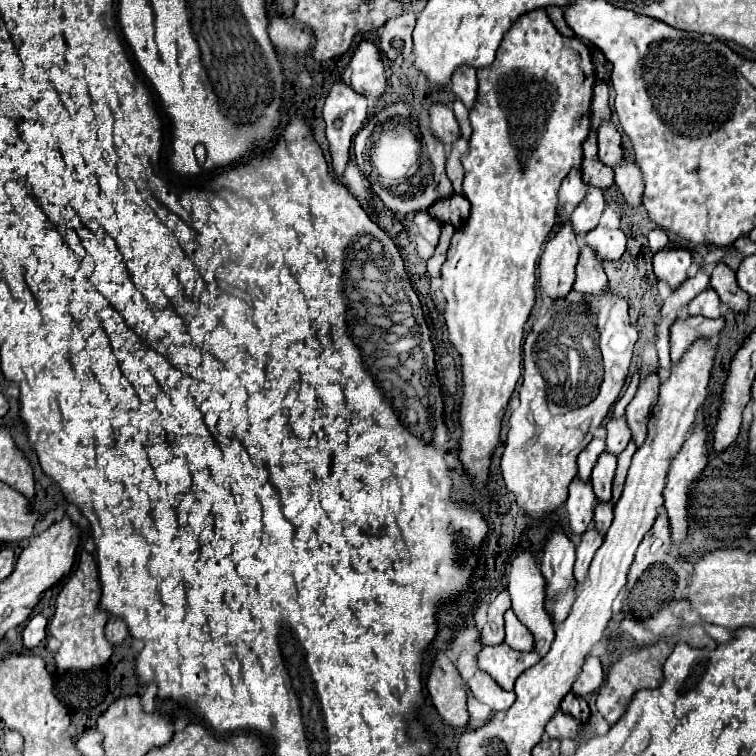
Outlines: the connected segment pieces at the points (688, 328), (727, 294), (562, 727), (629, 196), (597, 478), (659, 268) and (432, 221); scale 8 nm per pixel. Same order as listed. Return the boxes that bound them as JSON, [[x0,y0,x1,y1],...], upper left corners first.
[[670,316,726,362],[710,264,750,312],[546,712,578,740],[614,150,644,208],[592,452,616,504],[654,248,692,290],[414,210,440,246]]

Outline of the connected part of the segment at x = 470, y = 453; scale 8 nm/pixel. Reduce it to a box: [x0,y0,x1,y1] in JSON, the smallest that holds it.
[442,10,594,490]

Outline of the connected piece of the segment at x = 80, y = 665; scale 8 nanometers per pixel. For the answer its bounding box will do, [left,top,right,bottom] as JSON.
[48,550,112,670]

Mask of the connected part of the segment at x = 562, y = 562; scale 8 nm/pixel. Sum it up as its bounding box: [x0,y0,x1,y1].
[540,530,574,624]

